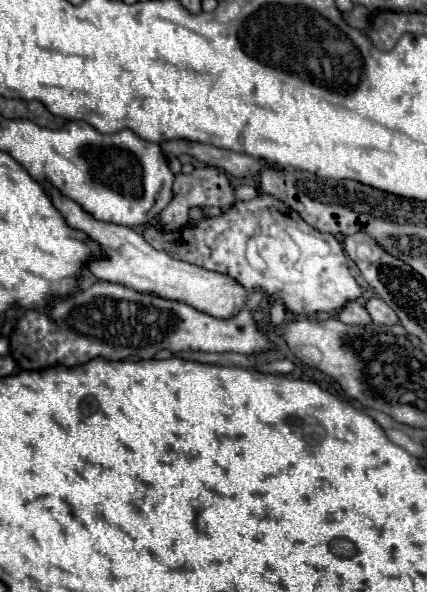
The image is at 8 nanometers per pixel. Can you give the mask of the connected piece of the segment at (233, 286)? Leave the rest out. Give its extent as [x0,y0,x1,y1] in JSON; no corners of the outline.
[51,188,247,320]

